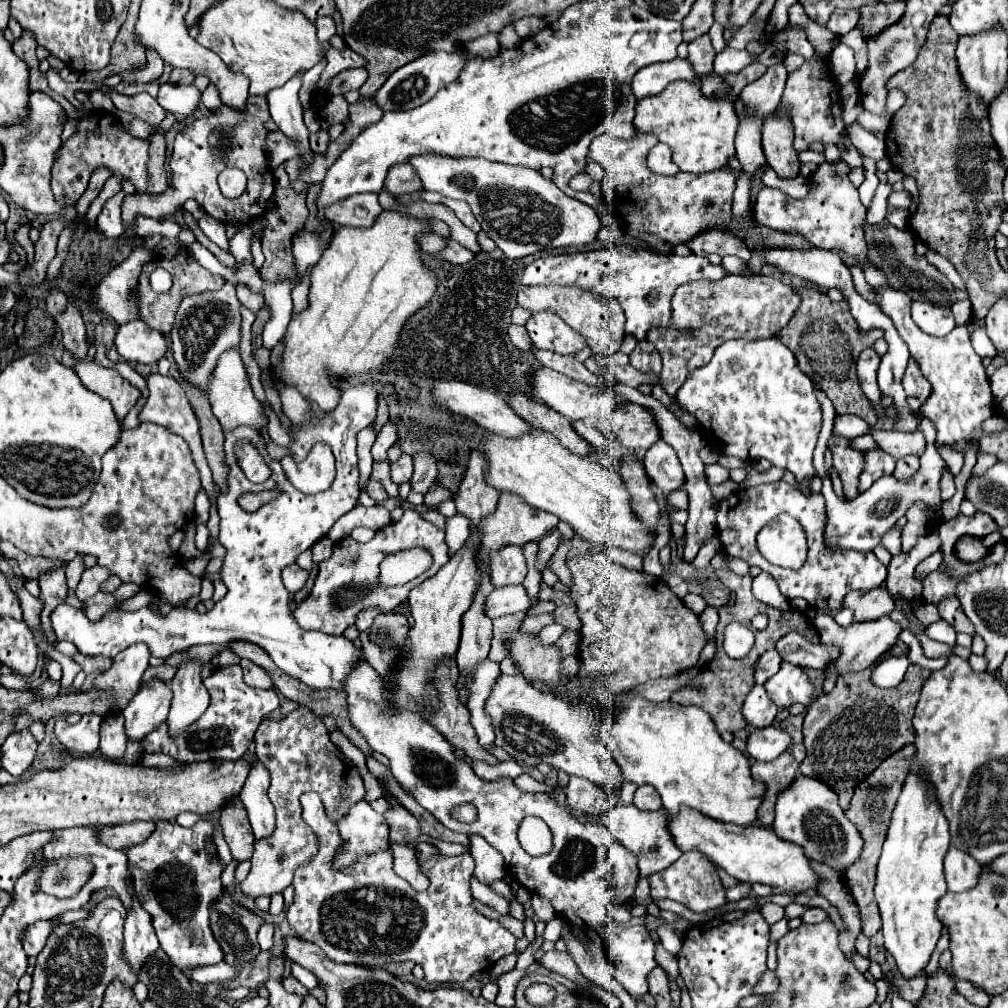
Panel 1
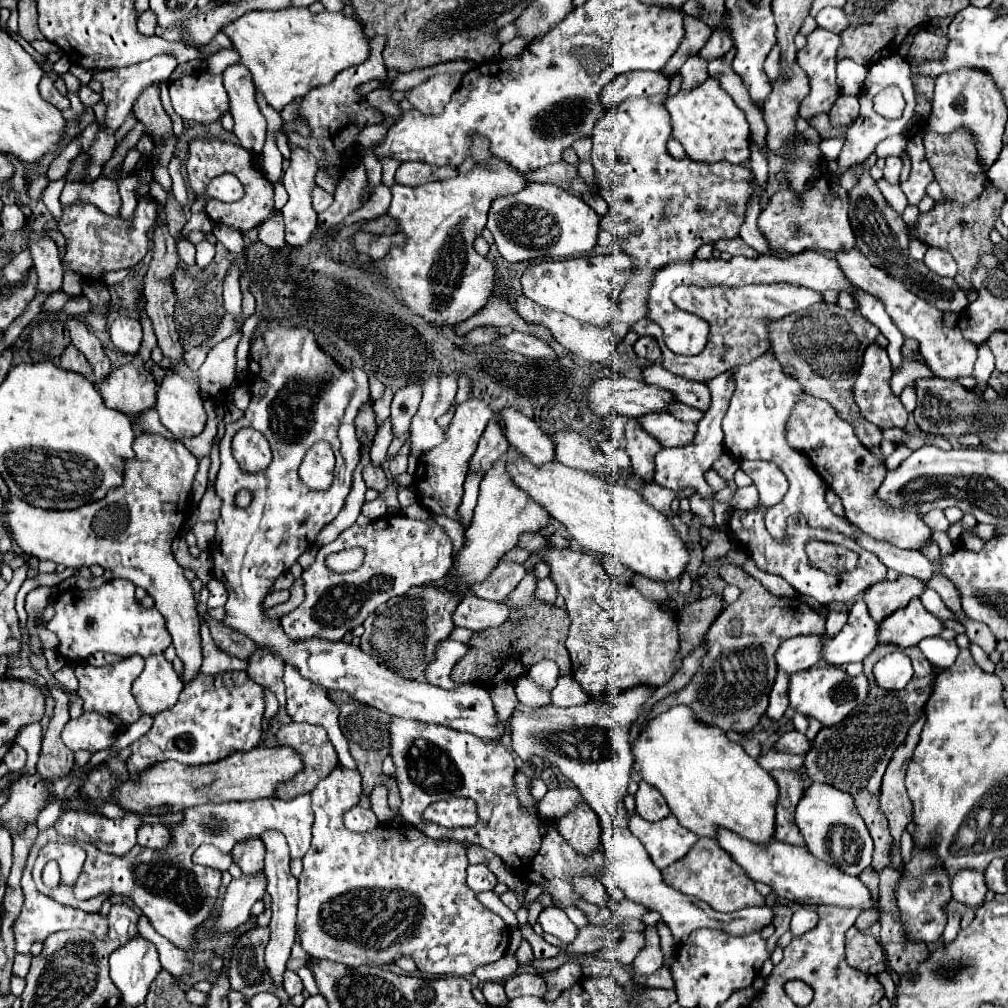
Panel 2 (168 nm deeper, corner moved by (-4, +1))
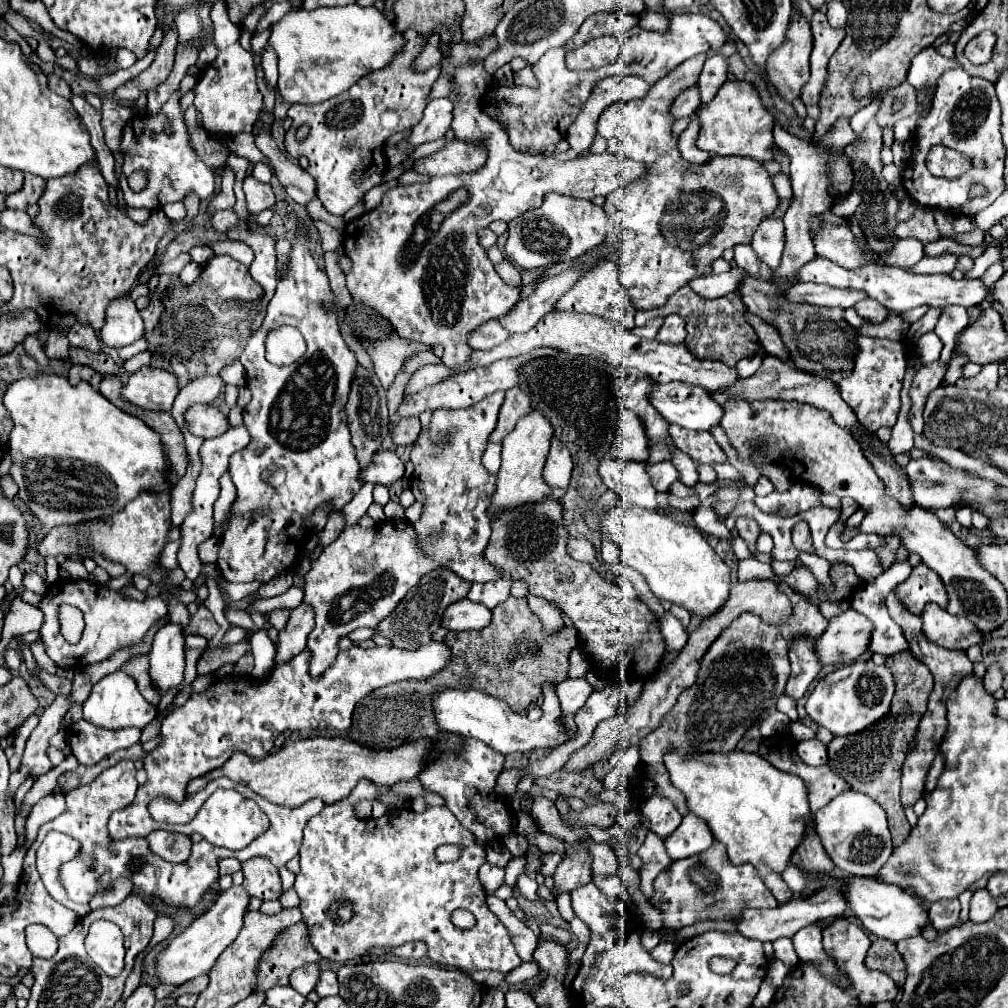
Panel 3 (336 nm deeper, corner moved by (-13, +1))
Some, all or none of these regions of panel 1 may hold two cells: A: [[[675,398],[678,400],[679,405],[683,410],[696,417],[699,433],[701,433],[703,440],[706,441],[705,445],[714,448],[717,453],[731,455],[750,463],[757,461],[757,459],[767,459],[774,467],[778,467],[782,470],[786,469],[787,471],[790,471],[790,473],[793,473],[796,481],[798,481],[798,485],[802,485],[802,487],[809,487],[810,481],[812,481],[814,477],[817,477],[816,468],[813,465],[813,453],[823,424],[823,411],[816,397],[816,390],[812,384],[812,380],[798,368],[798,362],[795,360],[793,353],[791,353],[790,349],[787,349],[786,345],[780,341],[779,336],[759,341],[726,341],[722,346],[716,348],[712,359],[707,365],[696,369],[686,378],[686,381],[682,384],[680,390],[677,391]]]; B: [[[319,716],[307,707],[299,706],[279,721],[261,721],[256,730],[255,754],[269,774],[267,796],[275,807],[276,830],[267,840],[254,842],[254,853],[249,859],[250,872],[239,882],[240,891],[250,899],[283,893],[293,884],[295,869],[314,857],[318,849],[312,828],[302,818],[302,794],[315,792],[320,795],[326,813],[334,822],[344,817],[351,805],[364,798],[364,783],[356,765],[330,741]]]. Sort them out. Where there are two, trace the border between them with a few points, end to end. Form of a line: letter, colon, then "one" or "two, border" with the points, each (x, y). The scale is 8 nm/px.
A: one
B: one

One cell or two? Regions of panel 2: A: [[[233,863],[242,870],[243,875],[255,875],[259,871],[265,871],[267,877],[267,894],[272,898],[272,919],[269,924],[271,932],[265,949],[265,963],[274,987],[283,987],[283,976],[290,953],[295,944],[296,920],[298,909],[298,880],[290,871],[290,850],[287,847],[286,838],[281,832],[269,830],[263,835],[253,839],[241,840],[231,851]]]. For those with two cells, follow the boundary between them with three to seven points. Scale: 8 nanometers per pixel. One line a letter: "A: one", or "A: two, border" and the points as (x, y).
A: two, border (260, 837), (265, 846), (263, 870)

